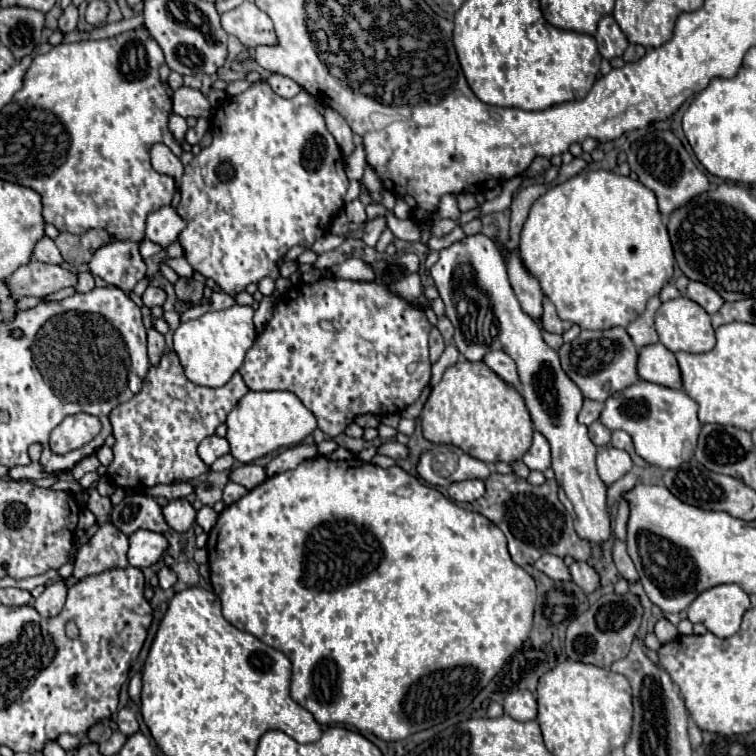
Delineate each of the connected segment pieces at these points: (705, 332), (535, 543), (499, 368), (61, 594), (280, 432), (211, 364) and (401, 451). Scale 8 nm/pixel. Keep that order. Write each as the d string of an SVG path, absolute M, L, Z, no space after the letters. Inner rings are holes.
M677 297L663 303L655 315L655 327L659 333L659 341L673 353L707 353L715 347L715 329L711 325L711 315L689 297Z
M491 475L485 479L485 489L485 495L479 501L473 501L471 507L503 531L511 559L517 565L533 565L545 553L553 553L557 557L571 555L575 561L589 561L593 557L591 543L575 537L573 521L567 517L567 511L557 497L555 481L545 481L541 487L535 487L517 475Z
M491 351L485 355L483 359L505 383L513 385L515 389L519 389L519 373L515 367L515 361L505 353L505 351Z
M53 581L45 587L45 591L35 599L33 607L43 615L43 617L55 617L63 605L65 605L65 597L67 597L67 585L65 581Z
M249 391L227 415L225 425L231 455L241 463L251 463L281 447L297 445L317 429L315 415L299 401L299 397L289 391Z
M235 303L233 307L207 311L199 319L181 323L173 333L173 345L189 381L205 387L221 387L233 377L235 371L239 371L255 337L257 333L253 325L253 307Z
M387 441L387 443L381 443L377 447L377 453L379 455L387 455L391 459L405 459L407 453L409 453L409 449L405 445L397 443L397 441Z

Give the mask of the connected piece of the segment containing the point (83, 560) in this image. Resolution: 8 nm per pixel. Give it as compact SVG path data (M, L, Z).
M111 523L99 527L99 531L79 547L73 567L73 577L83 579L87 575L101 573L113 567L127 567L127 535L123 535Z

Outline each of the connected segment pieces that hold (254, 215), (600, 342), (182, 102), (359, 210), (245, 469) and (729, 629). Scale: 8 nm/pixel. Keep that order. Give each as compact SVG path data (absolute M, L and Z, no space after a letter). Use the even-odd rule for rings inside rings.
M265 81L263 83L253 83L247 91L243 91L241 95L229 97L213 115L211 121L211 135L213 135L213 143L205 149L201 149L199 155L193 157L193 161L189 165L185 165L185 173L181 177L181 203L177 205L177 213L187 221L187 227L179 233L179 243L183 245L183 255L189 261L189 265L201 273L207 279L213 279L225 293L235 295L239 291L245 289L245 285L249 283L259 283L263 277L279 277L279 269L277 269L277 259L287 253L291 247L295 245L303 245L303 247L311 247L319 237L323 237L329 231L331 219L341 211L343 207L343 199L347 193L347 175L345 175L345 161L343 161L343 153L335 141L335 137L329 133L323 115L317 111L317 101L301 89L301 93L297 93L291 99L279 97Z
M613 327L607 331L581 331L581 335L571 341L571 343L563 343L561 349L557 351L559 359L561 359L561 367L563 371L571 377L571 381L581 389L583 397L593 399L593 401L605 401L609 395L633 385L639 381L637 375L637 347L633 345L631 337L627 335L627 331L623 327Z
M179 87L177 91L171 93L173 99L173 113L181 117L209 117L209 101L207 97L191 87Z
M353 199L345 205L345 213L349 217L349 221L357 223L357 225L363 225L367 221L367 215L365 215L365 205L359 201L359 199Z
M243 465L239 469L233 469L229 479L243 485L247 491L251 491L257 485L261 485L267 479L267 475L265 475L265 469L259 465Z
M735 583L727 585L715 585L707 591L703 591L689 607L687 607L687 617L691 623L703 623L711 633L717 637L731 637L739 631L741 617L749 609L749 595Z

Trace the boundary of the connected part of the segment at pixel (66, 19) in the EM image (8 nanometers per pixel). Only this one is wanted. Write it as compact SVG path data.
M69 5L65 11L63 11L63 15L59 17L59 31L63 33L63 35L69 35L71 31L75 31L75 25L77 25L77 9L73 7L73 5Z

